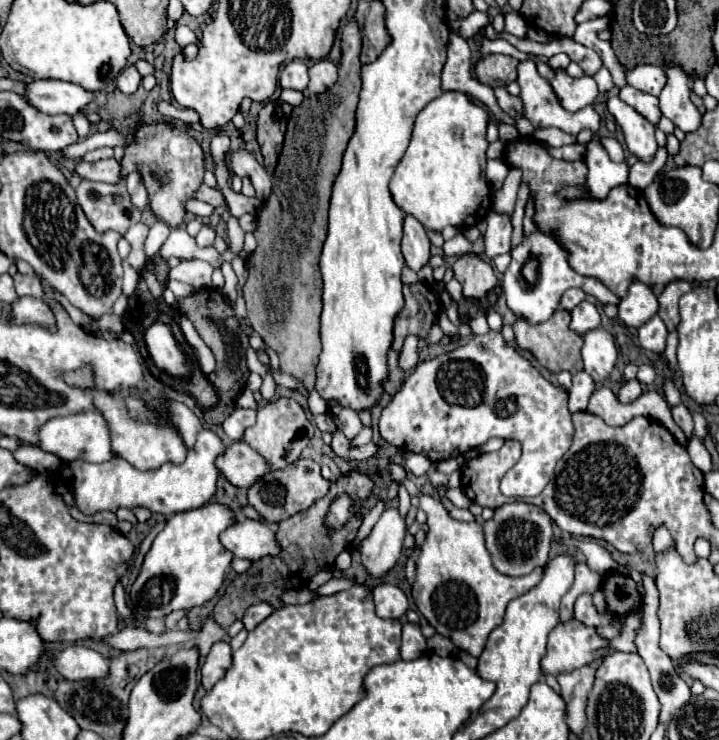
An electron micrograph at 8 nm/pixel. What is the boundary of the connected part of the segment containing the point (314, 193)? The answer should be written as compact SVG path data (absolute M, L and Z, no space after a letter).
M350 21L342 29L342 59L338 65L338 83L322 95L312 95L302 101L302 105L294 107L292 117L288 121L288 131L284 139L284 149L278 159L278 167L274 171L274 187L270 199L264 203L258 215L258 229L254 231L258 239L258 247L252 257L246 261L248 281L244 285L246 313L258 335L262 335L264 343L270 345L280 359L280 371L296 377L306 391L314 389L316 379L316 363L320 355L320 317L322 312L322 289L319 261L322 243L328 233L328 211L330 193L336 175L342 167L342 155L356 127L356 105L362 89L360 79L360 49L362 35L356 21Z

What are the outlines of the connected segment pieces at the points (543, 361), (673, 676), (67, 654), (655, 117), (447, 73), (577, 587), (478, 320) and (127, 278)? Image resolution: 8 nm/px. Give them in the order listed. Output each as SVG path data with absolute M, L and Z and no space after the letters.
M556 311L548 321L532 327L530 323L524 323L524 319L518 319L512 329L516 333L516 345L524 351L530 351L542 367L546 367L552 373L568 371L568 373L578 373L582 371L582 359L580 359L580 347L582 347L582 337L570 331L568 327L570 313L568 311Z
M642 573L642 585L646 589L646 597L644 597L644 615L642 615L642 621L644 621L644 629L636 635L634 639L634 645L638 649L638 655L644 659L648 671L650 671L650 679L652 679L652 687L658 695L658 701L660 701L660 721L662 723L668 723L670 717L682 707L688 703L690 699L690 687L686 685L686 681L676 673L674 669L674 663L659 647L660 638L660 621L656 617L656 611L658 611L658 591L656 591L656 585L654 585L654 579L646 573Z
M68 645L52 657L52 665L64 679L96 679L108 675L108 661L84 645Z
M632 85L622 87L620 93L618 93L618 97L620 97L626 105L634 107L648 123L652 123L654 127L658 125L658 121L660 121L660 117L662 117L660 107L658 107L658 97L648 95L648 93L642 93L642 91L634 89Z
M452 33L450 35L450 43L448 43L448 61L446 61L444 69L442 69L442 91L462 91L466 95L472 95L474 99L484 103L498 121L514 123L498 107L494 91L490 87L484 87L482 83L476 83L476 79L472 79L472 71L470 69L472 69L470 47L468 47L468 43L462 37Z
M576 563L576 581L572 585L572 589L568 591L568 595L564 595L564 609L560 611L560 621L566 623L572 619L572 609L574 609L574 601L578 595L582 593L594 593L598 589L598 573L592 571L586 563Z
M478 315L478 317L470 319L470 321L468 321L468 325L472 327L474 335L486 335L486 333L490 331L490 327L488 327L488 323L486 323L486 317L484 317L484 315Z
M124 261L122 267L124 267L124 285L126 285L126 293L124 293L124 295L132 295L134 289L136 289L136 285L138 285L140 273L136 273L136 271L128 265L128 261Z

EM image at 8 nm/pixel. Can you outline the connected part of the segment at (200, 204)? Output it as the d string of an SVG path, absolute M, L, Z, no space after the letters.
M198 199L188 201L186 207L188 207L188 211L192 211L192 213L198 215L198 217L210 217L210 215L214 213L214 207L212 207L212 205L208 205L208 203L204 203L204 201L198 201Z

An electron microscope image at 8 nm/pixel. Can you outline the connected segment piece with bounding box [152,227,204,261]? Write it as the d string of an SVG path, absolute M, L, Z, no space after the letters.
M176 227L176 229L170 231L170 237L166 239L166 243L160 247L160 251L152 259L154 261L158 261L158 259L166 261L170 257L178 257L178 259L196 257L196 259L202 259L204 249L200 249L196 245L196 241L188 235L188 231L184 227Z

